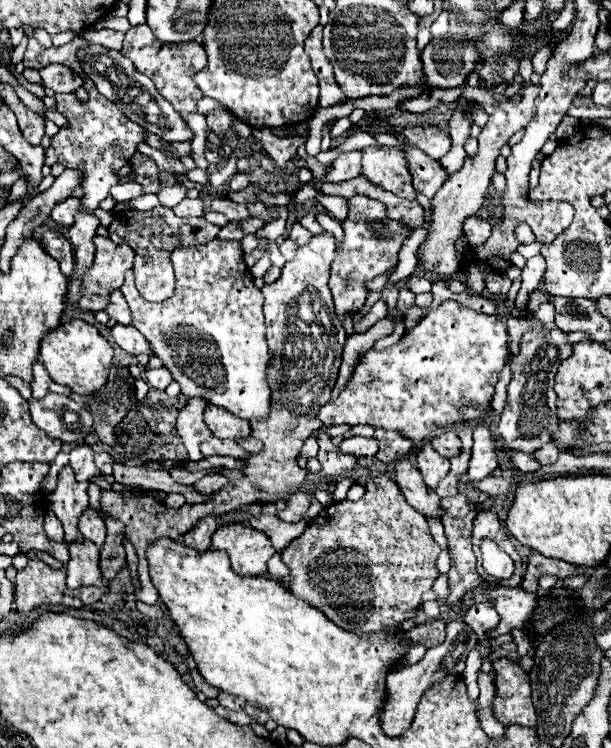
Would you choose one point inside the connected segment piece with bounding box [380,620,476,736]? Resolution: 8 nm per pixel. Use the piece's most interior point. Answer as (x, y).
(406, 685)

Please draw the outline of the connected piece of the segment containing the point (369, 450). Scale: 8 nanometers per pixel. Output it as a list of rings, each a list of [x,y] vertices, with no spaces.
[[[352,436],[352,438],[344,438],[338,448],[344,454],[352,454],[356,458],[368,458],[368,456],[376,456],[378,440],[364,438],[364,436]]]

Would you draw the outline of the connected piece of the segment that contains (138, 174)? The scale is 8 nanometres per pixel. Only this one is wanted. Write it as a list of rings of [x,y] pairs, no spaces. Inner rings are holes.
[[[134,154],[130,158],[130,166],[132,166],[132,178],[124,176],[124,182],[138,182],[142,186],[142,194],[158,194],[162,190],[160,178],[158,178],[158,166],[152,158],[142,156],[142,154]]]

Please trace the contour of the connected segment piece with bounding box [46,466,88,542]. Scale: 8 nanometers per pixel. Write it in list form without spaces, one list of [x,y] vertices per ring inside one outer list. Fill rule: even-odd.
[[[64,466],[64,470],[58,476],[58,488],[46,498],[48,508],[58,516],[58,520],[64,526],[64,542],[84,542],[78,530],[78,520],[88,508],[86,488],[88,484],[76,482],[72,468]]]

